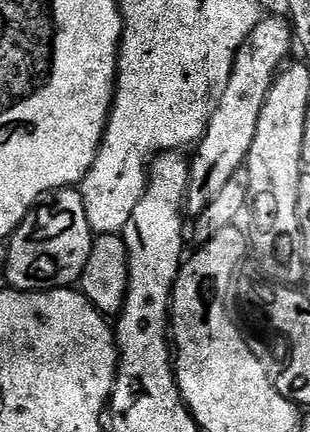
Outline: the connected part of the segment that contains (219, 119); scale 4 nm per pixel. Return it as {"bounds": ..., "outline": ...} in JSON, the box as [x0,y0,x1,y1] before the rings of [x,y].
{"bounds":[184,18,292,216],"outline":[[[259,18],[256,29],[252,29],[244,45],[234,52],[232,73],[213,104],[210,124],[196,144],[194,159],[192,155],[189,160],[190,180],[184,207],[189,214],[191,211],[191,216],[198,216],[210,204],[210,200],[220,194],[224,185],[228,185],[230,178],[243,170],[246,154],[252,149],[252,137],[256,137],[256,121],[260,121],[264,97],[268,95],[268,89],[278,72],[291,58],[292,27],[285,18],[282,19]]]}

